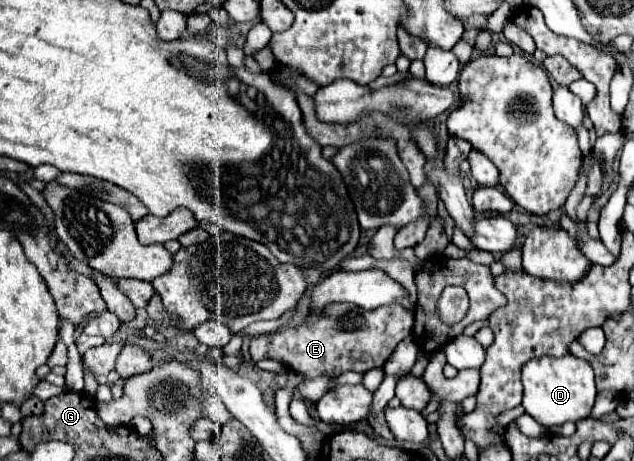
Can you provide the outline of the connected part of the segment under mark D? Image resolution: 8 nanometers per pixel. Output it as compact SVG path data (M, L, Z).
M566 354L562 358L542 356L526 362L522 366L522 384L524 384L522 406L542 426L578 422L590 414L596 400L594 372L590 364L572 354Z

